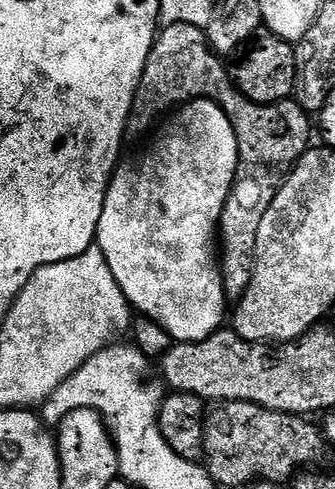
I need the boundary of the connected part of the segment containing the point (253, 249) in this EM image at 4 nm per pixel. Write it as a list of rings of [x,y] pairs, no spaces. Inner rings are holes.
[[[175,23],[166,25],[158,32],[157,42],[151,47],[151,55],[147,59],[147,67],[143,67],[141,82],[129,112],[128,132],[141,137],[153,125],[153,120],[160,113],[176,110],[182,103],[191,101],[214,101],[227,115],[237,140],[237,180],[233,182],[229,198],[225,204],[225,214],[221,216],[219,226],[219,264],[221,278],[225,288],[225,296],[230,302],[240,301],[241,296],[251,287],[251,275],[255,275],[257,262],[257,240],[259,239],[259,223],[263,223],[263,215],[267,215],[267,207],[275,199],[281,184],[289,176],[297,160],[303,156],[309,146],[311,134],[310,114],[296,100],[280,101],[274,105],[260,105],[247,99],[235,87],[229,77],[226,62],[209,48],[206,30],[195,27],[191,23]]]

